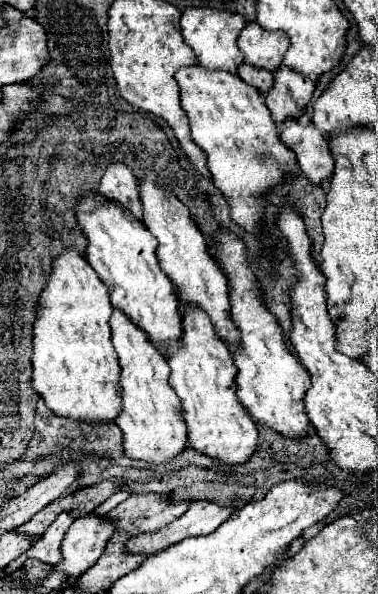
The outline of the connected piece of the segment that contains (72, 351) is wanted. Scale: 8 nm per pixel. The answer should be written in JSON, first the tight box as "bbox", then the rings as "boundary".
{"bbox":[32,249,120,425],"boundary":[[[64,249],[60,257],[54,259],[52,275],[48,287],[40,295],[38,319],[34,323],[34,355],[32,355],[32,385],[34,391],[44,399],[48,409],[56,417],[68,417],[72,421],[84,421],[88,425],[114,423],[120,413],[120,365],[116,351],[110,341],[110,289],[100,281],[90,263],[82,259],[74,249]]]}

